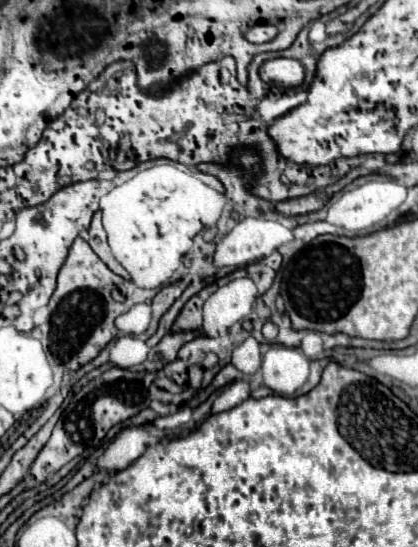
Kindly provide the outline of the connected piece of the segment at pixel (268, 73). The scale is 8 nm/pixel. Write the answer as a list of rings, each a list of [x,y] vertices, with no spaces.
[[[293,58],[267,60],[261,66],[259,74],[269,86],[277,86],[277,88],[297,88],[305,80],[303,64]]]

